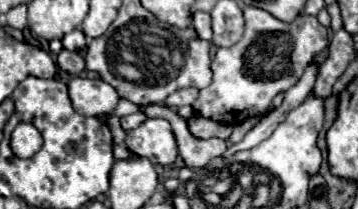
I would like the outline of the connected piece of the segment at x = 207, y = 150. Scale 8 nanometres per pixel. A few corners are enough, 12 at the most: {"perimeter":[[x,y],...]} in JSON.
{"perimeter":[[151,104],[147,118],[165,118],[185,166],[203,168],[227,150],[221,138],[195,138],[169,106]]}

